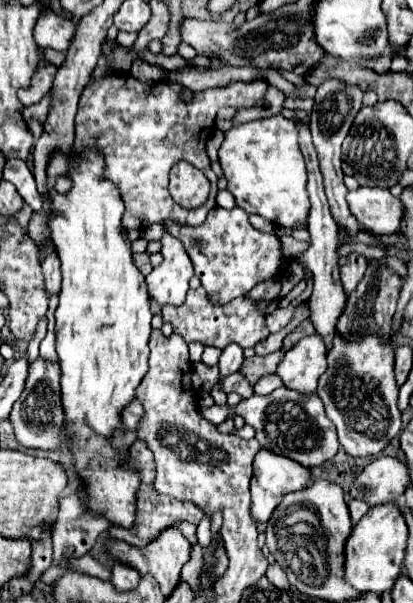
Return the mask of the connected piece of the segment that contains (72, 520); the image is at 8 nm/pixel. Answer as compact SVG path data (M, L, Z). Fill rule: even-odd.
M81 490L59 502L59 516L53 526L53 560L59 564L63 558L85 556L99 534L107 532L107 520L91 516L81 506Z

